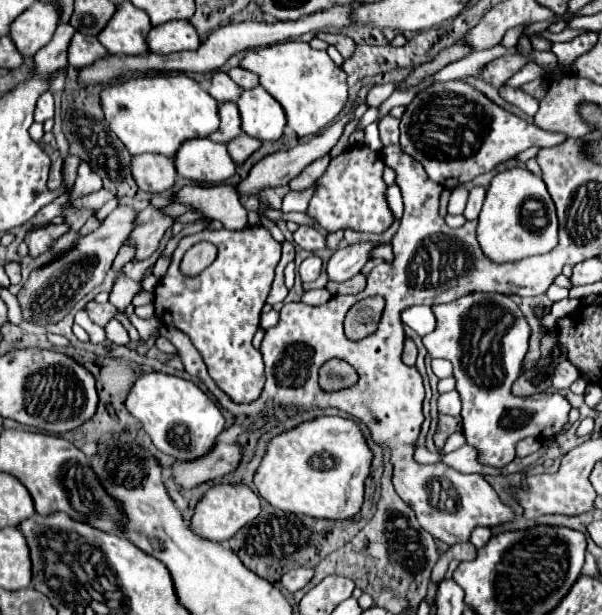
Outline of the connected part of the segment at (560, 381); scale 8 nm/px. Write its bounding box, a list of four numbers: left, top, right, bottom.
[553,362,579,390]

